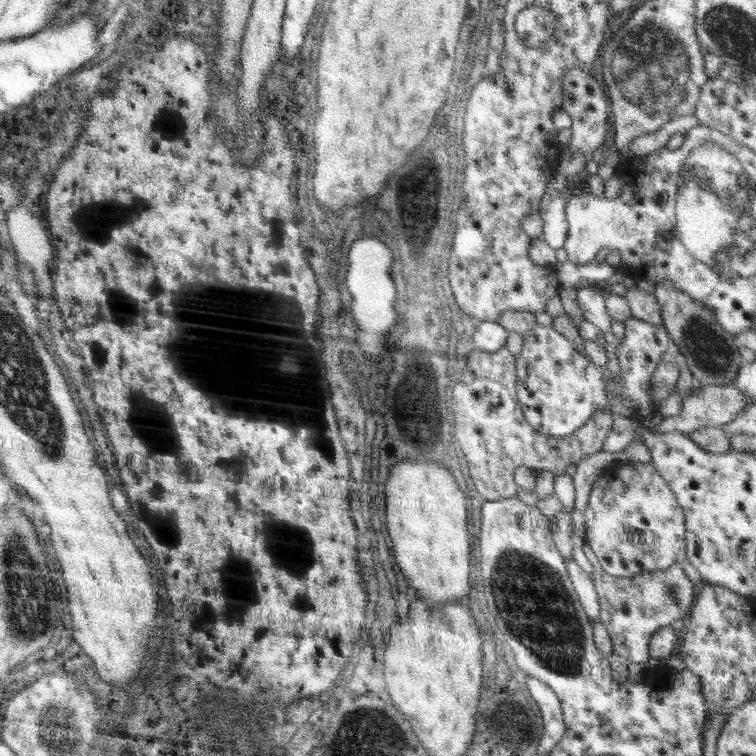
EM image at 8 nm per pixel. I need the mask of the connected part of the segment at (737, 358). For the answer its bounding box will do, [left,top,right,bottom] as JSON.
[654,283,743,387]

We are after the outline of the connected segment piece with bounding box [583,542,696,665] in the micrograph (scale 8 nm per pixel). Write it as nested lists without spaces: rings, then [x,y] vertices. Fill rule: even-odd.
[[[584,543],[583,551],[593,566],[593,583],[599,600],[599,618],[611,638],[613,652],[632,662],[644,665],[648,662],[649,640],[664,626],[670,626],[675,620],[686,620],[695,603],[694,586],[676,564],[665,571],[654,571],[631,577],[615,577],[600,566],[593,550]]]

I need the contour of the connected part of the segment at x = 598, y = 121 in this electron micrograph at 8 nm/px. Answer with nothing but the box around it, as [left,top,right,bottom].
[563,66,611,155]

